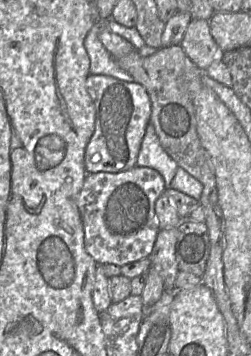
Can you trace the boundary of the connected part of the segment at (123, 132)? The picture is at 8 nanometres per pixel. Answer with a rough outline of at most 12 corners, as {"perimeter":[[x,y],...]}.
{"perimeter":[[93,74],[87,173],[135,167],[151,116],[134,81]]}

